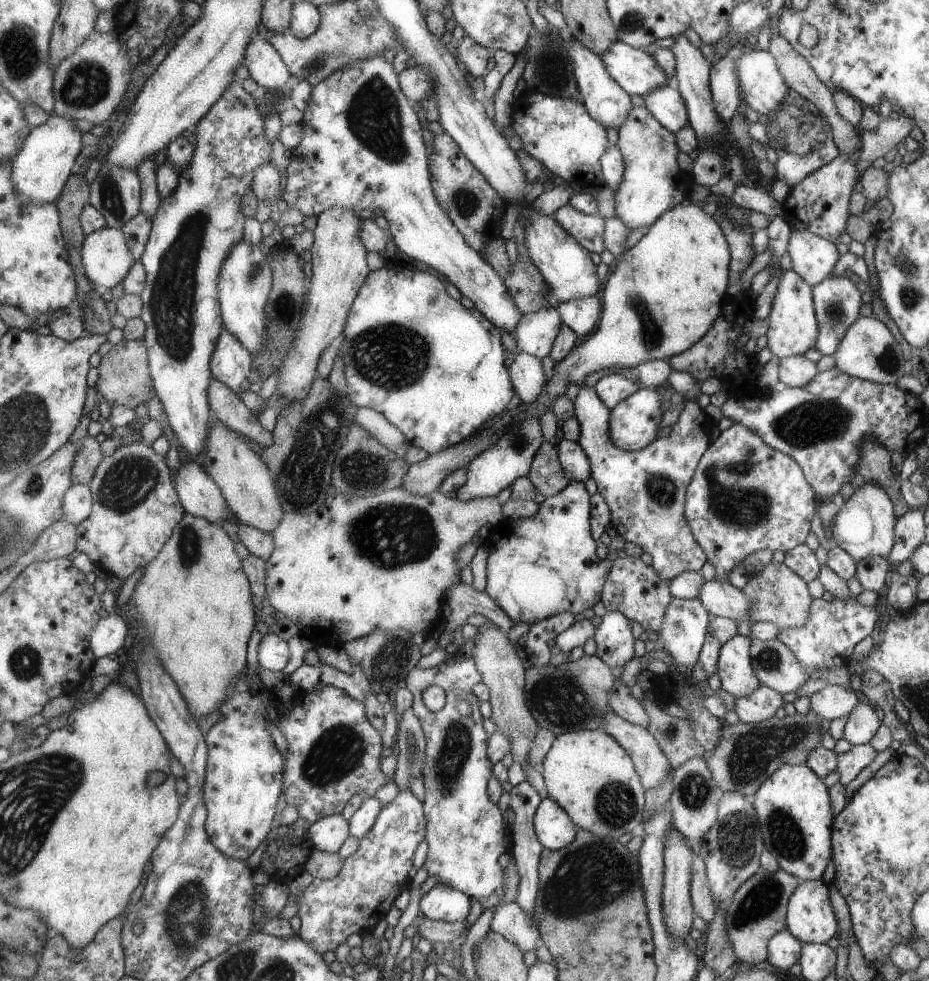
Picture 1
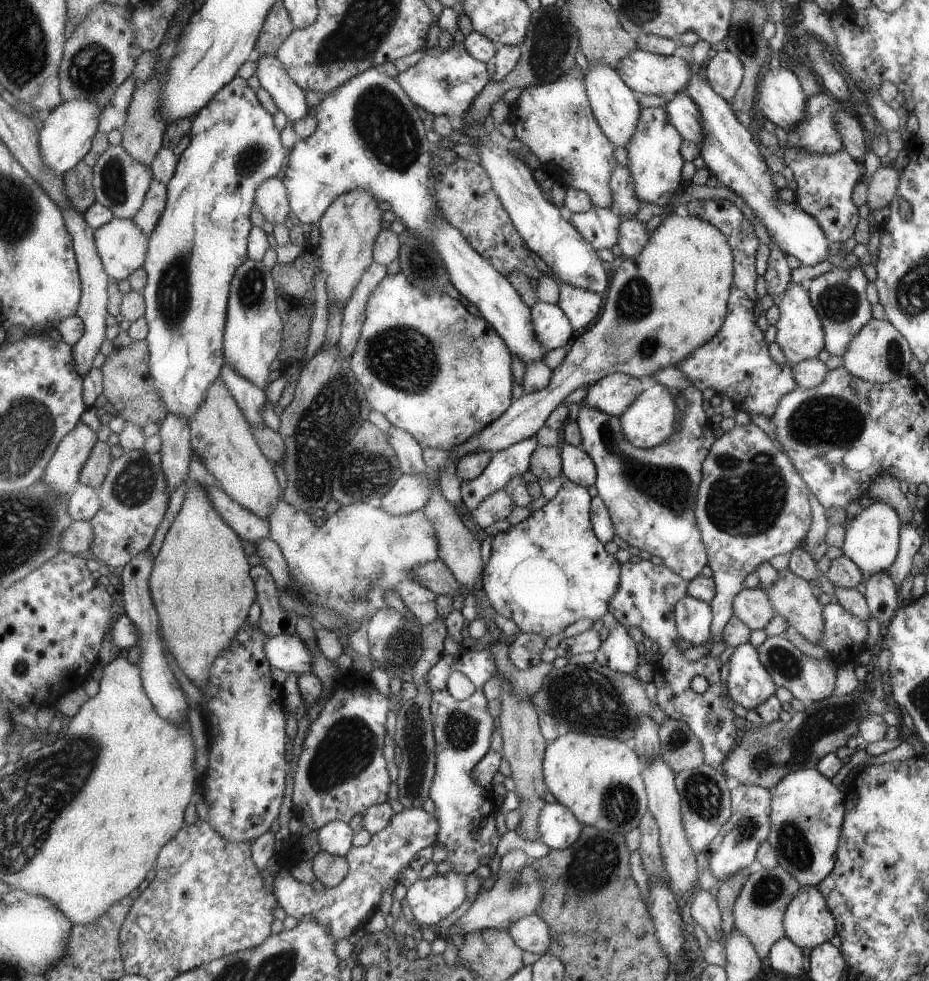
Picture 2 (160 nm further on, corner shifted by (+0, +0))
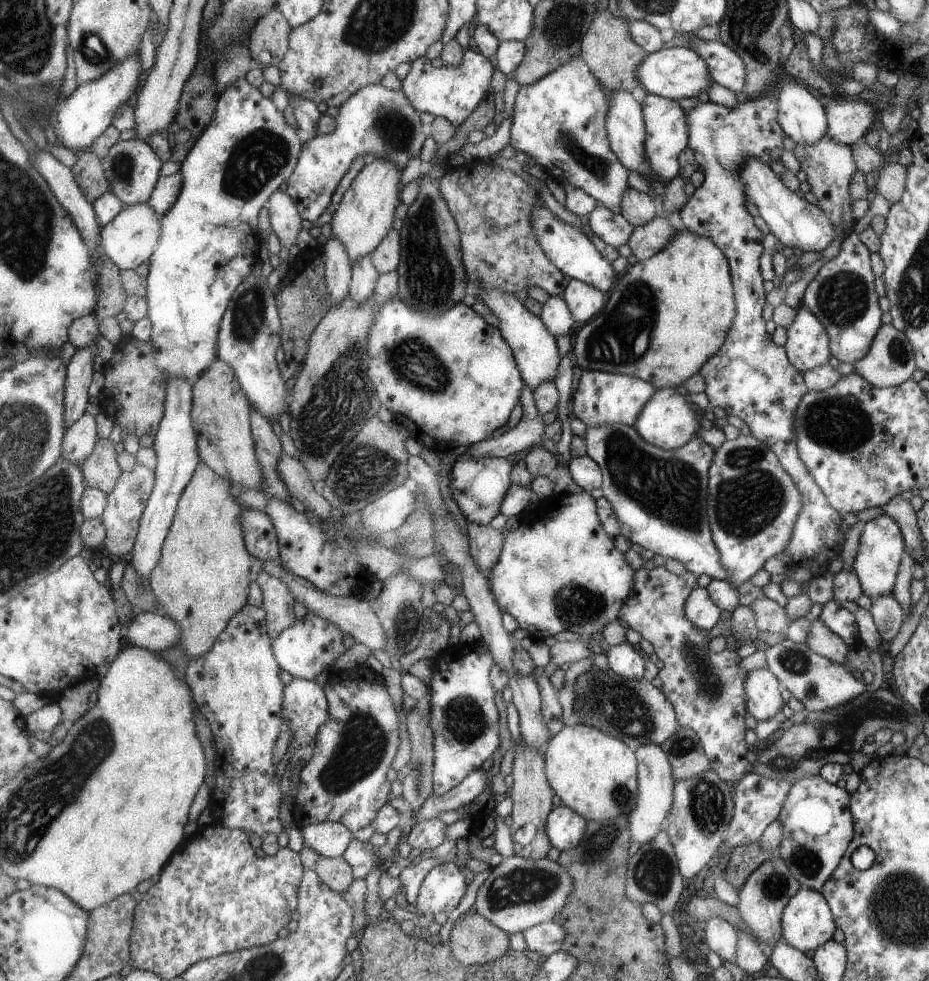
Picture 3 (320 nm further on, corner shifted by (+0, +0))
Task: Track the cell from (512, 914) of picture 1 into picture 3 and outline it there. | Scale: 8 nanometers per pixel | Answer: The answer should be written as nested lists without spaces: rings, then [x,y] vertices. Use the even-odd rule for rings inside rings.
[[[553,919],[530,926],[521,933],[527,949],[546,957],[560,950],[561,941],[565,936],[564,928]]]

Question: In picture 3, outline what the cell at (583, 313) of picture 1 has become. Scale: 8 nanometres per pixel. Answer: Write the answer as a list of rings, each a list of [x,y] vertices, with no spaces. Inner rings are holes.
[[[570,279],[561,298],[572,319],[579,324],[589,321],[603,306],[603,292],[577,279]]]

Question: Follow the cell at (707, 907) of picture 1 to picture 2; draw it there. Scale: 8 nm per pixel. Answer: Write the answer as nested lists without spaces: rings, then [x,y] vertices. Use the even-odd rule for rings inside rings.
[[[696,889],[685,915],[688,923],[701,926],[712,941],[719,941],[722,937],[721,911],[717,899],[709,892]]]

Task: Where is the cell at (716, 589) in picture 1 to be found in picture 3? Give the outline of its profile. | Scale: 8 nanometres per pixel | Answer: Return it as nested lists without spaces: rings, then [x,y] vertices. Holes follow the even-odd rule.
[[[759,598],[749,605],[754,614],[758,630],[765,632],[784,632],[790,624],[787,611],[771,599]]]

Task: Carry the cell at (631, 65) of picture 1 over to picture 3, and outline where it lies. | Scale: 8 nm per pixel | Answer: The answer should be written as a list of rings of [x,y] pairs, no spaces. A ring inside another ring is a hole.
[[[670,47],[648,53],[638,66],[637,78],[646,93],[653,93],[674,101],[681,98],[697,97],[708,89],[710,78],[709,66],[693,49]]]

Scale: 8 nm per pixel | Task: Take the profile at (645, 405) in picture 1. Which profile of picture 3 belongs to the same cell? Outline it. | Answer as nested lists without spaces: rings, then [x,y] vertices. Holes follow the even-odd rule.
[[[677,388],[656,389],[654,396],[643,405],[642,412],[635,421],[634,429],[642,435],[645,442],[651,443],[654,447],[676,449],[693,438],[699,426],[697,413],[699,413],[697,410],[693,412],[691,408],[687,410],[687,402],[681,393],[677,392]]]

